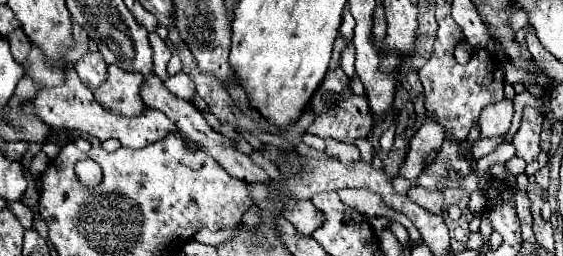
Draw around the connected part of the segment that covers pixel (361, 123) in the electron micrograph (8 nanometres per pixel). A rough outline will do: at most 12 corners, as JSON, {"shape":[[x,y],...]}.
{"shape":[[341,67],[311,99],[307,131],[343,143],[367,139],[375,123],[367,97],[351,93]]}

